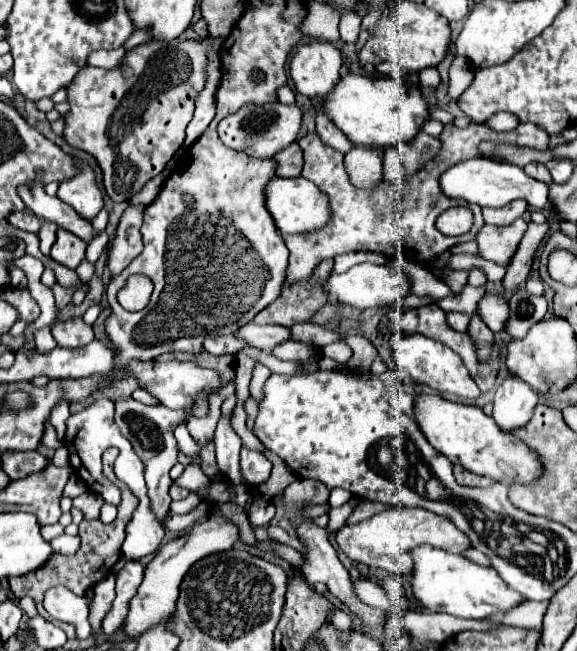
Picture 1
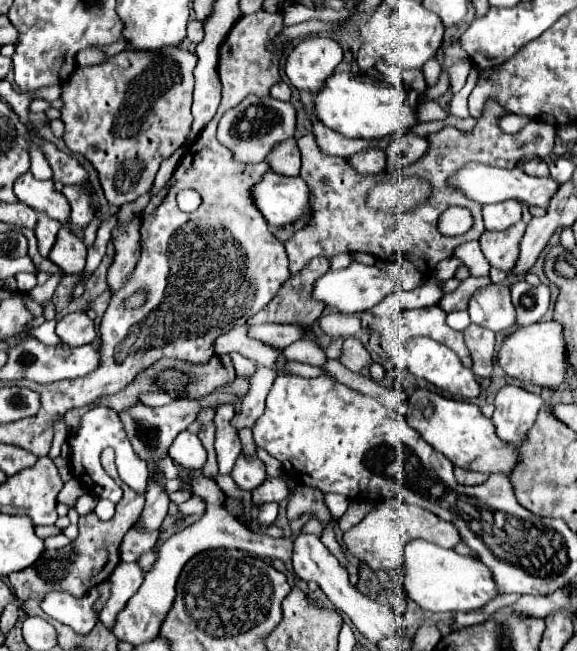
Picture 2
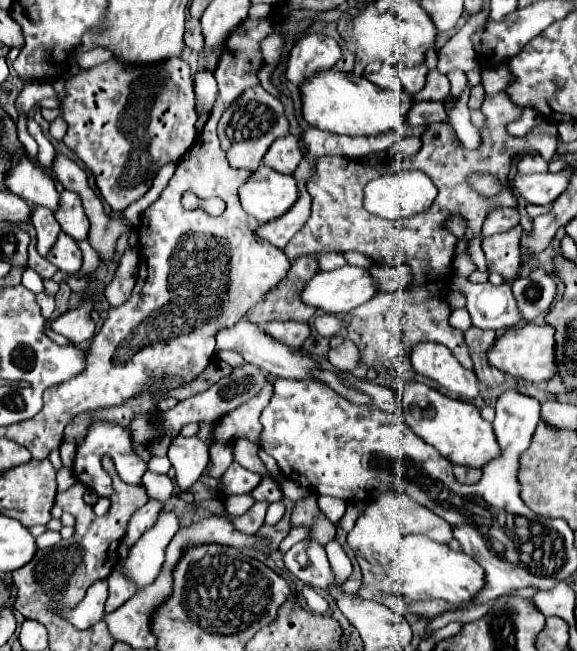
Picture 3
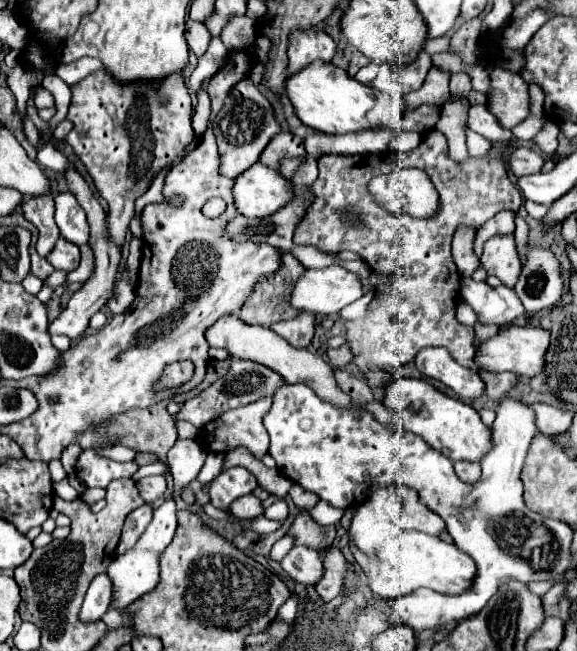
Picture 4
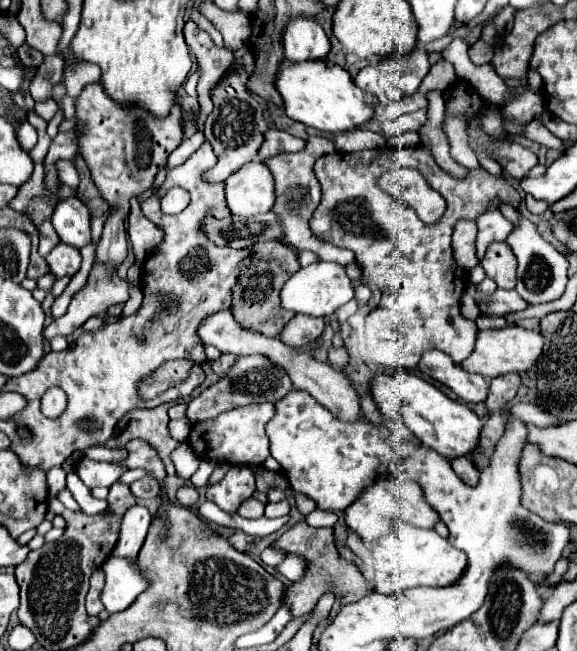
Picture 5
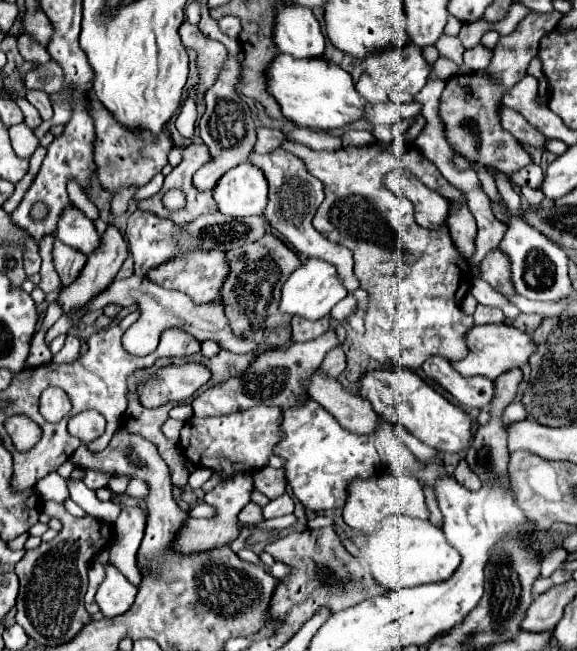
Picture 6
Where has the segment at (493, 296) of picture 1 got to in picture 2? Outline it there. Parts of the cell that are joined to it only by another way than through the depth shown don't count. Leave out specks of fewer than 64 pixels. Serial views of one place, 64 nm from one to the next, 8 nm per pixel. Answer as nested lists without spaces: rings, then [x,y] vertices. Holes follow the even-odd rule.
[[[488,284],[476,290],[468,304],[470,320],[492,332],[510,330],[514,326],[514,304],[508,286]]]

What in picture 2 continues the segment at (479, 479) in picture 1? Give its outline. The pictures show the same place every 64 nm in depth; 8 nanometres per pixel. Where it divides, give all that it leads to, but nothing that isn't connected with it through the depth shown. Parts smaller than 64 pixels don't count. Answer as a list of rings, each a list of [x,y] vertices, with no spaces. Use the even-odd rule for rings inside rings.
[[[454,466],[454,476],[458,480],[458,484],[482,484],[488,474],[482,474],[482,472],[470,472],[470,470],[464,470],[464,468],[458,468]]]

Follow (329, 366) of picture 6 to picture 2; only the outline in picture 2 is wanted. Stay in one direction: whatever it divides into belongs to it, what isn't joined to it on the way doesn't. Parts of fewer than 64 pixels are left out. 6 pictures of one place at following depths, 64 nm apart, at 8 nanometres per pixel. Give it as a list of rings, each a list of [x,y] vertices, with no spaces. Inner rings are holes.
[[[354,340],[354,342],[344,342],[342,356],[338,358],[338,362],[352,372],[360,372],[364,366],[370,366],[370,356],[366,348],[360,344],[360,340]]]

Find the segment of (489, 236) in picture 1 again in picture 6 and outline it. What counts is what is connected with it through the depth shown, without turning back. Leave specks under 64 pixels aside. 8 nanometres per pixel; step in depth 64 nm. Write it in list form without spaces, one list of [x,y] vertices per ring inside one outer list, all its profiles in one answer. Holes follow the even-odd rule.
[[[494,250],[490,252],[482,264],[478,266],[478,276],[480,280],[486,280],[496,292],[504,294],[504,296],[514,296],[514,286],[510,284],[510,268],[508,268],[508,258],[500,252]]]

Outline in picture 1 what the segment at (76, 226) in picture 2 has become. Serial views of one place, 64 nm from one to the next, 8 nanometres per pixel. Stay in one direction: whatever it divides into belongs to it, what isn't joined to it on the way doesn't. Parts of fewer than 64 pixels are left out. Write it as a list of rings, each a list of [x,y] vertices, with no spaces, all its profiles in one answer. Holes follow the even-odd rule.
[[[76,160],[76,164],[80,168],[80,174],[60,184],[58,196],[68,202],[78,212],[78,216],[82,216],[84,220],[92,220],[102,210],[102,194],[96,186],[90,166],[80,160]]]

